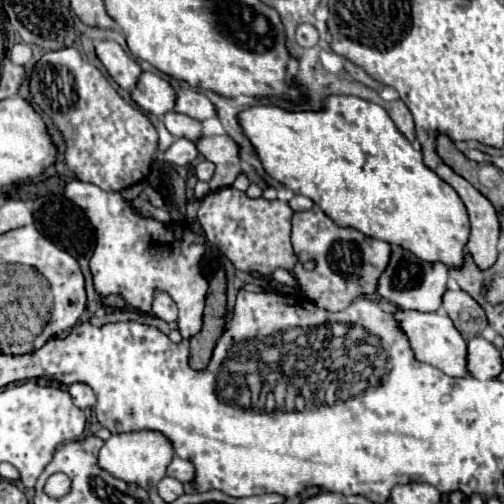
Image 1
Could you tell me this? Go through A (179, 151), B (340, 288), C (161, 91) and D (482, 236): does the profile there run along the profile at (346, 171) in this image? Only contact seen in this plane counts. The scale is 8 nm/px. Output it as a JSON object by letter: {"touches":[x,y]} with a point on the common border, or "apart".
{"A":"apart","B":{"touches":[349,226]},"C":"apart","D":{"touches":[464,206]}}

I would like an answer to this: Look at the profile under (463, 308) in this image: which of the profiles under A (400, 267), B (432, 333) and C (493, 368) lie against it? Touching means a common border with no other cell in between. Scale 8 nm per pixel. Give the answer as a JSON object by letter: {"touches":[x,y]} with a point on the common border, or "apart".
{"A":{"touches":[441,299]},"B":{"touches":[453,323]},"C":{"touches":[473,336]}}

